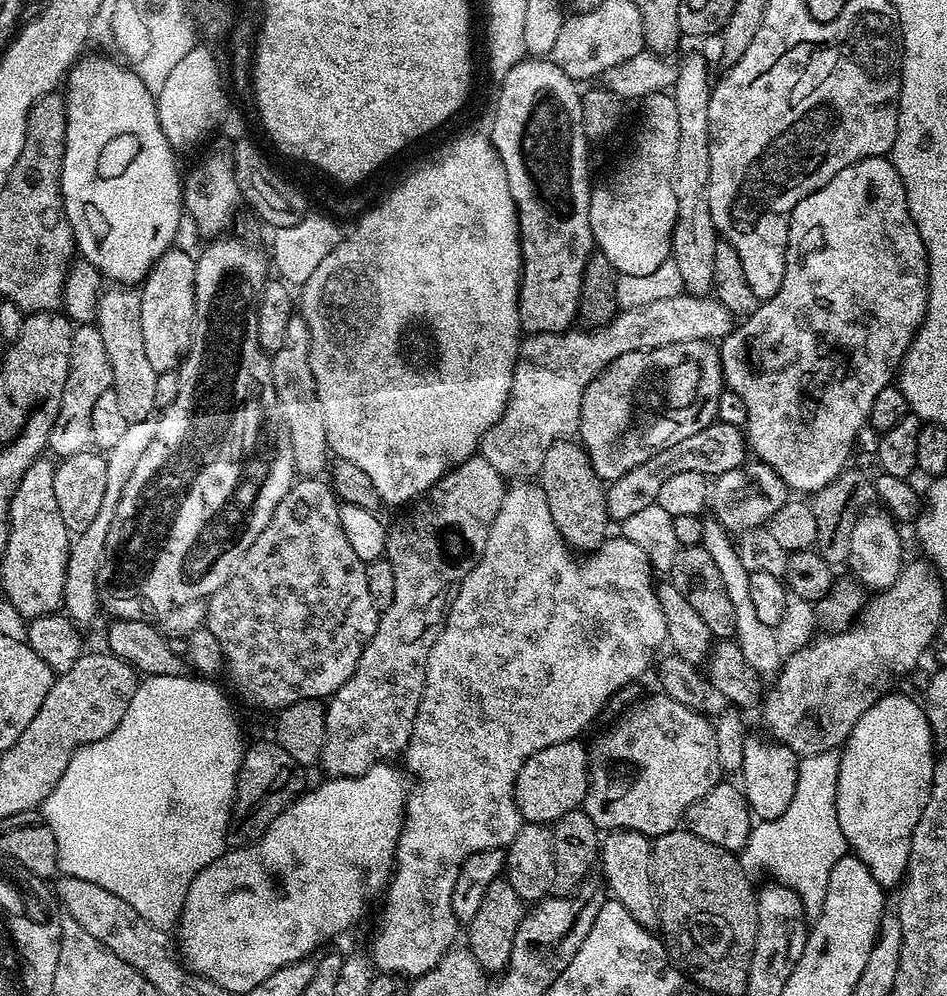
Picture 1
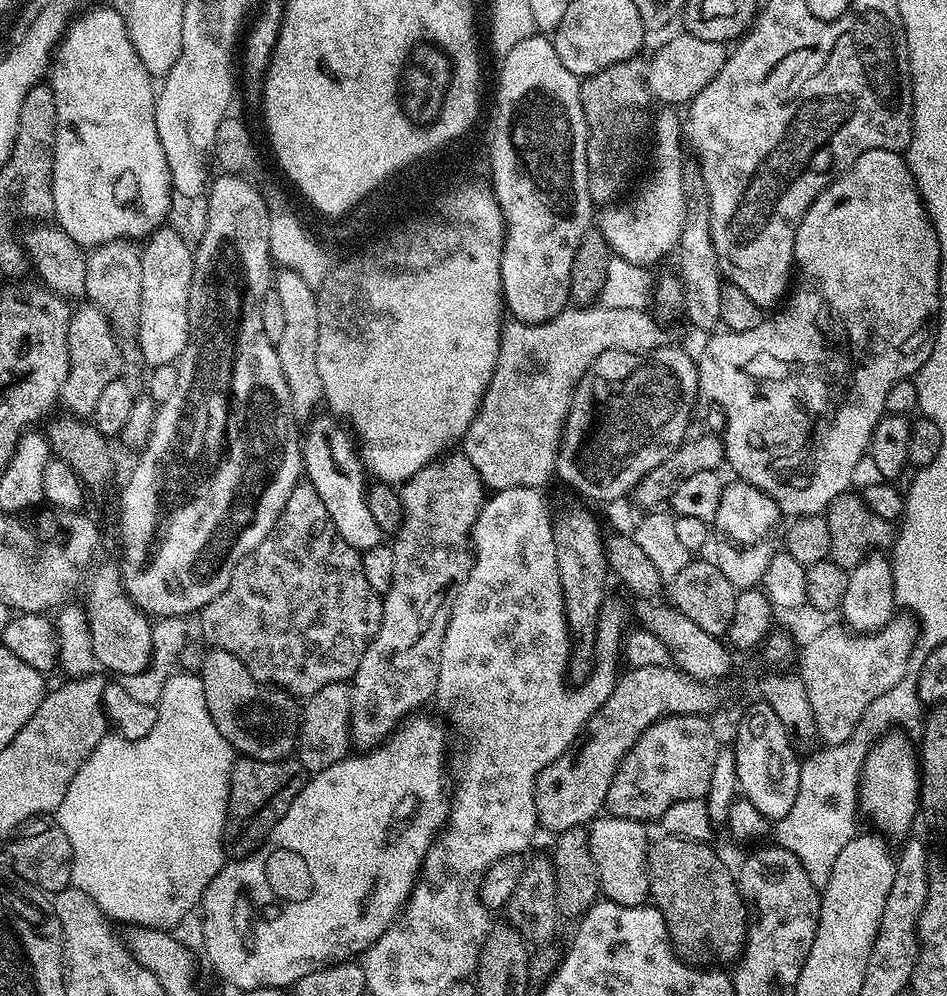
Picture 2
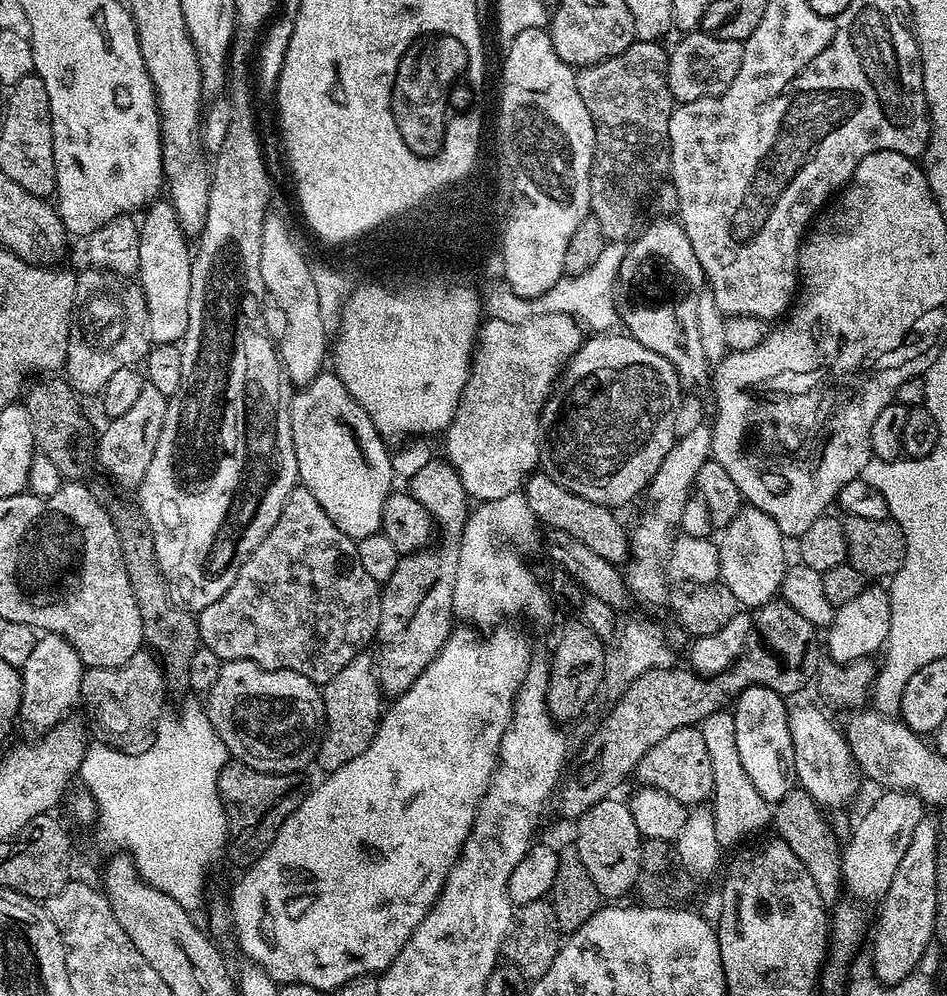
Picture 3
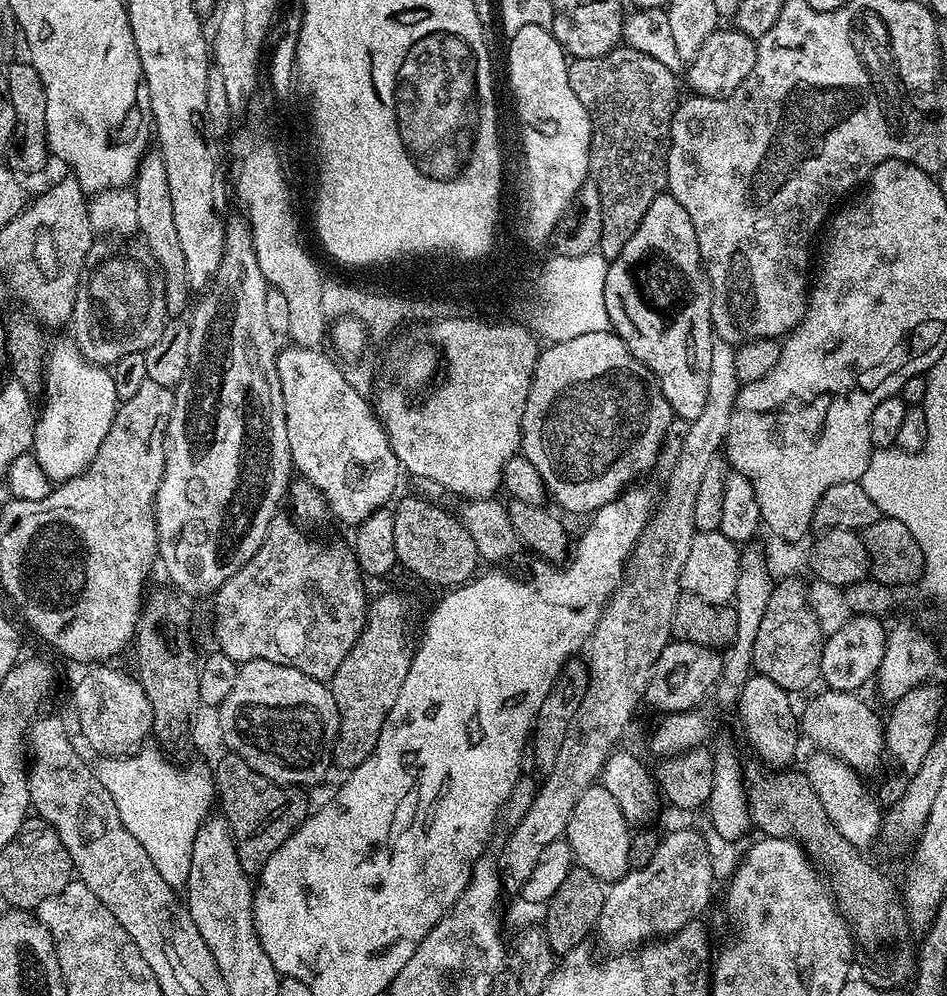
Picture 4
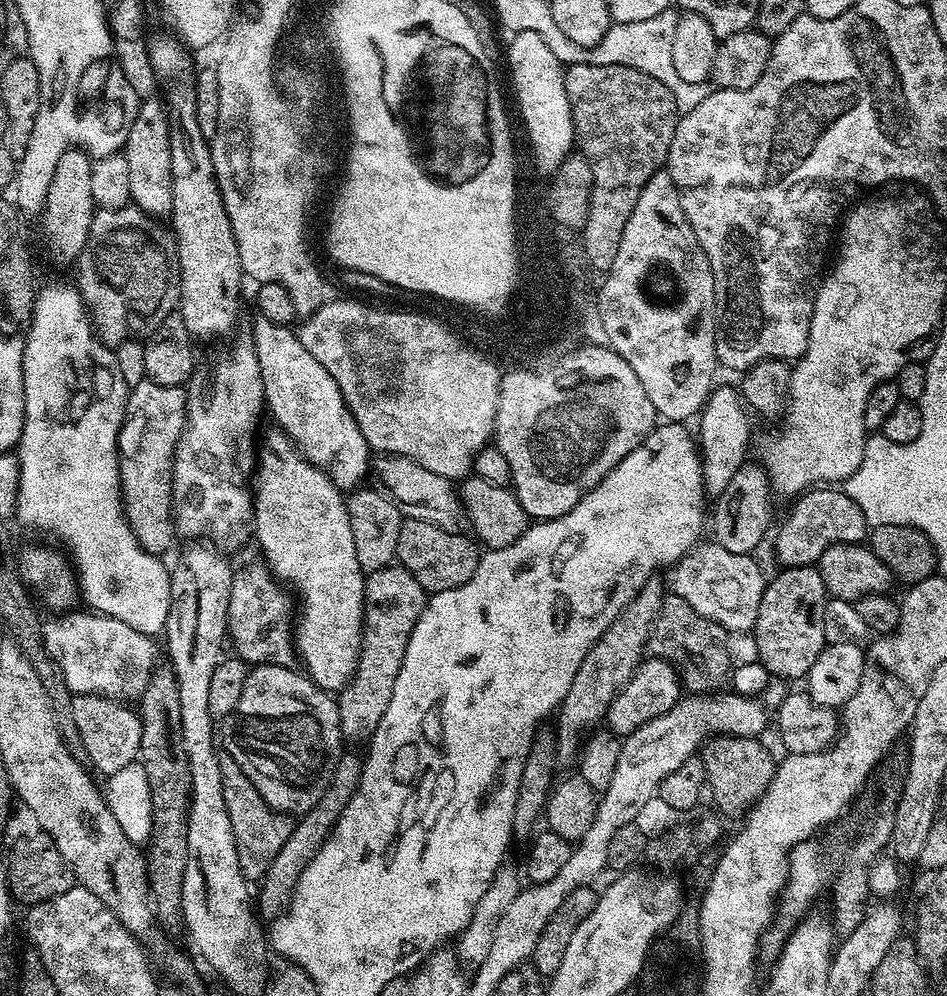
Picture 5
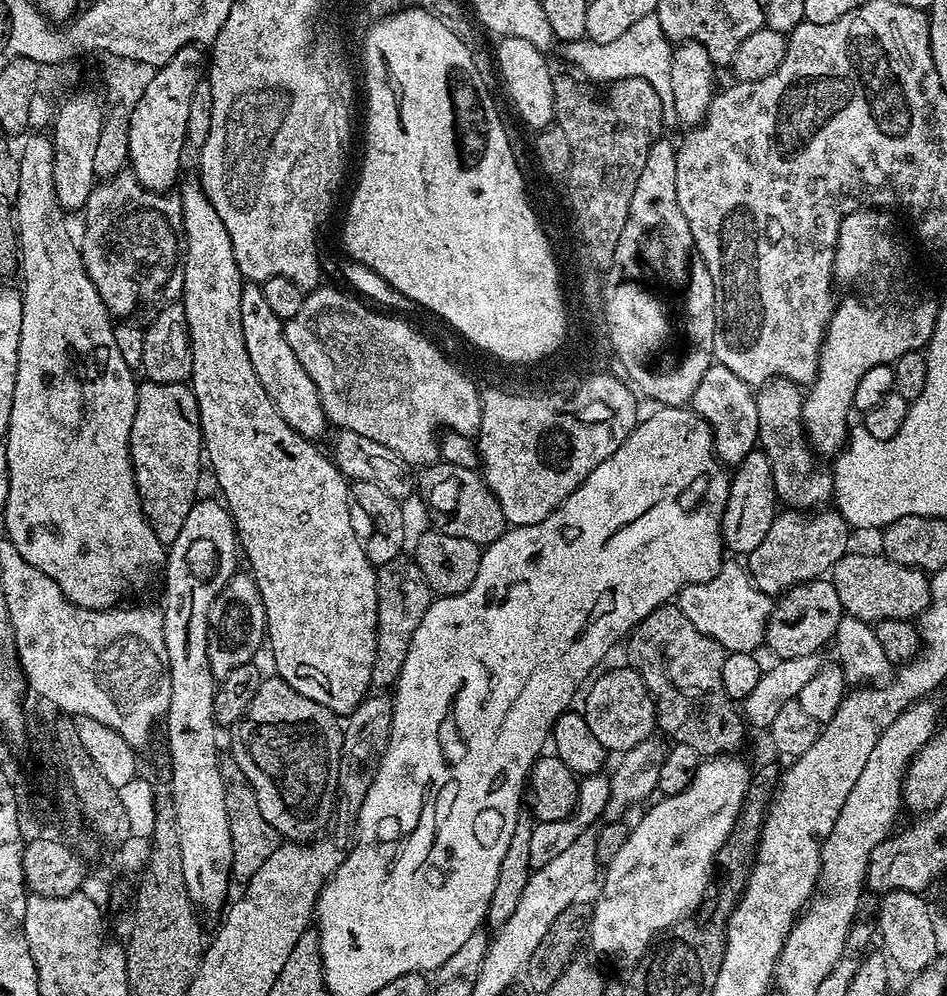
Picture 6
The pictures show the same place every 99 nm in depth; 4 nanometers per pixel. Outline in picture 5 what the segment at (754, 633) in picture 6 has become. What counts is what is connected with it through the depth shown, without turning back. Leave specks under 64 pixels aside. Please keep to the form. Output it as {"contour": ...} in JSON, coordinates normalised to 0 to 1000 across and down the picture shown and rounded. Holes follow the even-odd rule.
{"contour":[[[755,544],[736,545],[716,565],[709,567],[709,597],[723,602],[737,616],[758,624],[769,636],[793,636],[798,630],[809,577],[797,557],[775,556]]]}

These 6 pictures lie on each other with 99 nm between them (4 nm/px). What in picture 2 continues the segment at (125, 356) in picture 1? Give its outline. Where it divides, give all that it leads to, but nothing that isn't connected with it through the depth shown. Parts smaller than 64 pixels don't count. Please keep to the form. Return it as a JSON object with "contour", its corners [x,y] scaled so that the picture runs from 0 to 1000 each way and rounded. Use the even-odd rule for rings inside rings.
{"contour":[[[117,241],[106,245],[92,254],[91,287],[89,297],[92,304],[100,305],[116,323],[124,341],[143,342],[144,329],[148,325],[150,303],[149,250],[138,241]]]}

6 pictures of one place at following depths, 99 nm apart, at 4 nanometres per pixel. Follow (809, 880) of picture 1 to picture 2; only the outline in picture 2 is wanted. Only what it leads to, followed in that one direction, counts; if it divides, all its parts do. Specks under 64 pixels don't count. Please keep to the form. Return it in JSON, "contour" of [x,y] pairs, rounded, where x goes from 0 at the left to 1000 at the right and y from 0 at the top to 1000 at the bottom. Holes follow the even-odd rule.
{"contour":[[[950,686],[946,691],[925,701],[914,711],[898,741],[887,748],[871,750],[870,755],[846,766],[843,801],[838,801],[838,810],[834,817],[818,824],[818,846],[834,853],[834,857],[843,861],[847,873],[862,893],[869,893],[870,887],[876,882],[876,873],[881,873],[881,861],[885,861],[889,849],[893,849],[893,845],[898,845],[900,840],[905,838],[908,774],[918,750],[939,733],[960,733],[959,731],[963,730],[966,732],[974,723],[973,707],[974,704],[966,694],[958,686]]]}

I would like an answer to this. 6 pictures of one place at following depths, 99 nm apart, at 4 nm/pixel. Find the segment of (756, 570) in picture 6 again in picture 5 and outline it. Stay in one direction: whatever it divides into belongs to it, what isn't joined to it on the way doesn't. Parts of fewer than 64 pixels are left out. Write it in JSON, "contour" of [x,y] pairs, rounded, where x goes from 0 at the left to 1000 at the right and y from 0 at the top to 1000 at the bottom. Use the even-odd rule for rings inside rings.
{"contour":[[[859,488],[839,499],[837,506],[819,534],[819,558],[829,570],[861,567],[879,546],[903,546],[918,537],[919,527],[906,504],[886,489]]]}

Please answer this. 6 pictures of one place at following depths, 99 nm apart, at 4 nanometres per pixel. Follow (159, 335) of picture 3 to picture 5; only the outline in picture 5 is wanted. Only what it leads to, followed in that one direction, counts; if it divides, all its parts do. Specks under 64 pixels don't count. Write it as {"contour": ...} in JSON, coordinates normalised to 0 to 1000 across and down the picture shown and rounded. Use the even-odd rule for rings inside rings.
{"contour":[[[161,98],[149,99],[148,109],[146,114],[141,118],[141,127],[137,127],[137,135],[133,139],[131,148],[129,150],[129,156],[133,159],[133,175],[137,179],[137,202],[143,208],[149,209],[150,212],[162,219],[177,219],[182,215],[182,204],[184,203],[184,194],[182,188],[180,188],[180,131],[177,130],[177,109],[175,107],[174,101],[169,100],[156,100]]]}

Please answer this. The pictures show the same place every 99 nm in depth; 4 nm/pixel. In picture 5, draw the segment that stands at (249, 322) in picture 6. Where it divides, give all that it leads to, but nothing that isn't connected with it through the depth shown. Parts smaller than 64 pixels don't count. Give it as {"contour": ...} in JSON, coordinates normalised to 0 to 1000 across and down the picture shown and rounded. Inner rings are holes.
{"contour":[[[271,316],[264,340],[272,355],[275,379],[279,385],[279,405],[291,421],[290,429],[313,447],[333,470],[339,470],[355,489],[372,492],[391,474],[391,451],[374,416],[357,392],[357,384],[348,380],[344,367],[319,347],[316,336],[303,325],[290,325]]]}

